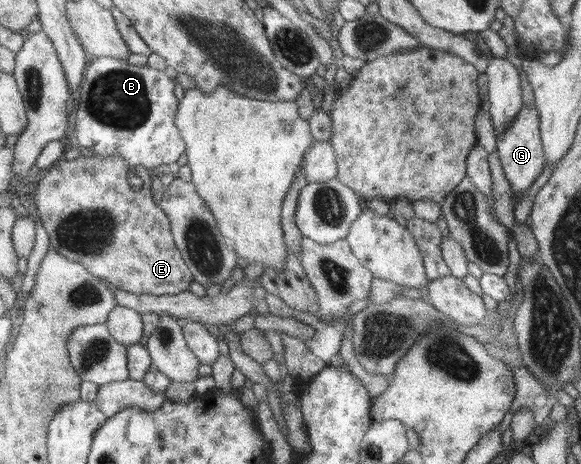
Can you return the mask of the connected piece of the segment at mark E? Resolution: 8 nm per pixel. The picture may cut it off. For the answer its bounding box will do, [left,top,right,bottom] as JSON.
[34,154,193,294]

